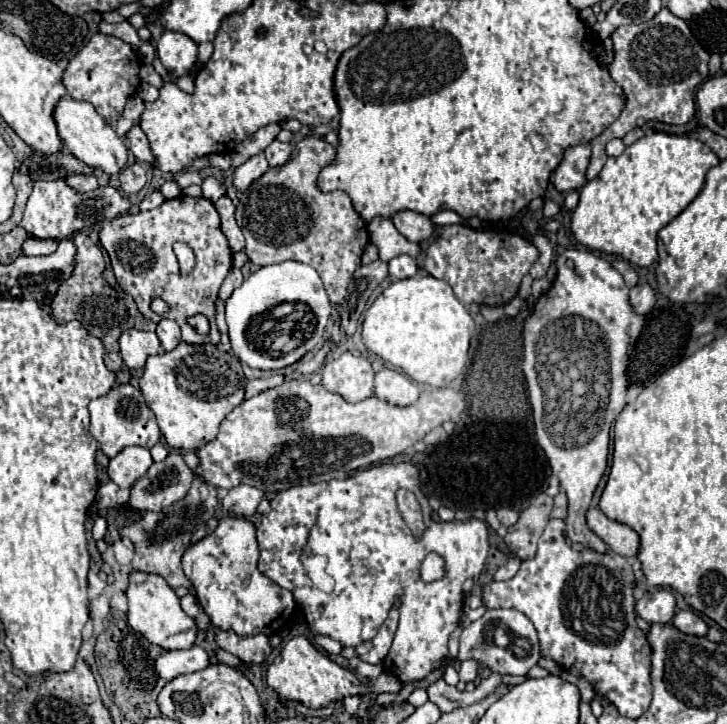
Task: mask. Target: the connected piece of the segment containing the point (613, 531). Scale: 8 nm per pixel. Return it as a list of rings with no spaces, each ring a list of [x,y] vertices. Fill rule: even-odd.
[[[588,508],[586,522],[588,522],[590,530],[598,538],[602,538],[612,552],[616,552],[620,556],[626,556],[626,558],[638,554],[640,538],[630,526],[606,518],[600,508]]]

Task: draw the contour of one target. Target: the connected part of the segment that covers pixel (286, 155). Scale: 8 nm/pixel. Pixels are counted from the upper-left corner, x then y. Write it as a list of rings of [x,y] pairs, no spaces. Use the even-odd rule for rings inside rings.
[[[274,140],[266,150],[264,150],[264,156],[268,160],[270,166],[282,166],[290,160],[290,154],[292,154],[292,144],[284,144],[280,140]]]

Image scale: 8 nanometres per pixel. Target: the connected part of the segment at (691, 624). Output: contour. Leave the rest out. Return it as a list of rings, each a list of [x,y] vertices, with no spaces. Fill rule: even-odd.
[[[682,610],[682,612],[678,612],[678,614],[672,618],[670,624],[672,624],[674,628],[678,628],[680,632],[692,634],[692,636],[706,636],[706,632],[708,632],[706,622],[704,622],[696,612],[692,612],[692,610]]]

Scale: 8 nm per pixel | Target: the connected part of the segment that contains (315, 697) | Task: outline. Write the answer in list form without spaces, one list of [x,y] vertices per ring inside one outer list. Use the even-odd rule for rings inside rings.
[[[294,636],[282,646],[280,658],[274,658],[274,662],[268,666],[266,680],[268,680],[268,686],[280,698],[300,702],[308,708],[328,706],[346,696],[360,694],[360,690],[362,690],[360,680],[356,678],[356,674],[352,670],[338,666],[334,660],[330,660],[322,652],[318,652],[304,636]]]

